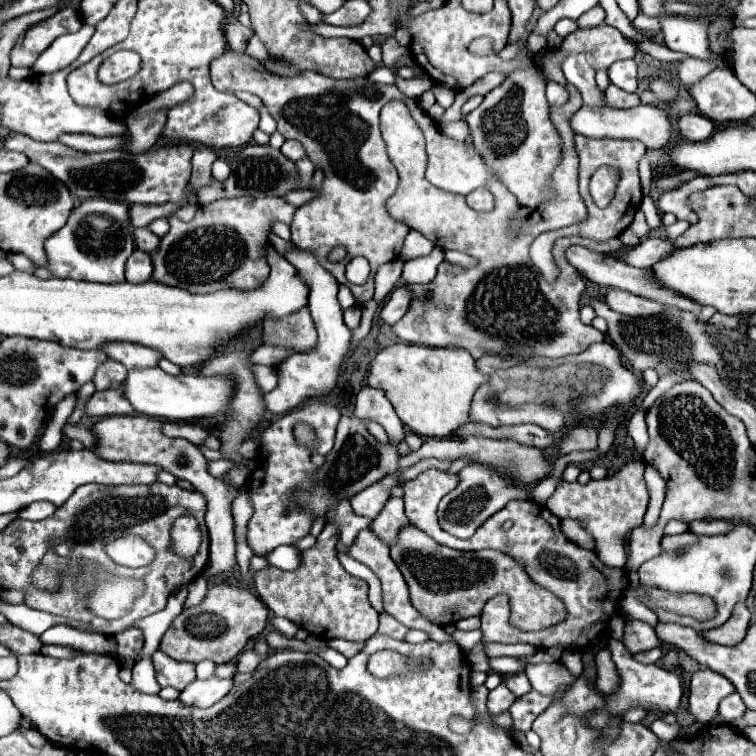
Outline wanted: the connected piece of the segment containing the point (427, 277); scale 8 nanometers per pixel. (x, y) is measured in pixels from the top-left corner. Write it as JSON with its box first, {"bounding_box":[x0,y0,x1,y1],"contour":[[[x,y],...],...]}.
{"bounding_box":[402,247,444,283],"contour":[[[436,247],[426,257],[404,261],[404,271],[402,271],[404,283],[430,283],[436,277],[436,269],[442,261],[444,261],[444,253],[436,251]]]}

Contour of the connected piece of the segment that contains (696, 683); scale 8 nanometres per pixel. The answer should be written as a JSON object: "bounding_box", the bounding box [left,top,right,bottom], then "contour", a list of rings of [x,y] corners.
{"bounding_box":[690,669,734,723],"contour":[[[698,669],[690,679],[690,711],[700,723],[708,723],[718,709],[718,703],[734,691],[734,685],[710,669]]]}

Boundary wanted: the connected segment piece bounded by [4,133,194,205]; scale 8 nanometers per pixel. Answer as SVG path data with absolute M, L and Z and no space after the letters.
M10 133L4 139L4 149L26 153L26 157L44 169L48 169L56 179L68 185L70 193L78 199L90 197L104 197L114 201L124 201L128 205L134 203L184 203L186 185L190 177L190 159L192 159L192 145L166 145L158 151L148 151L144 155L120 153L120 151L104 151L104 153L76 153L58 141L40 143L24 137L22 133Z

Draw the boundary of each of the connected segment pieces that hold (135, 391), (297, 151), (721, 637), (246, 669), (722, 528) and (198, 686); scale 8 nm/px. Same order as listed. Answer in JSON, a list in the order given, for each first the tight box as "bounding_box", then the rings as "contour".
[{"bounding_box":[122,367,232,421],"contour":[[[160,367],[130,369],[122,383],[122,393],[136,413],[166,419],[166,421],[192,421],[212,415],[222,415],[232,395],[232,381],[226,377],[200,377],[200,375],[168,375]]]},{"bounding_box":[280,141,306,163],"contour":[[[286,141],[280,151],[284,153],[286,159],[290,159],[290,161],[294,161],[294,163],[300,161],[300,159],[306,155],[306,153],[304,153],[304,147],[302,147],[298,141]]]},{"bounding_box":[700,602,750,647],"contour":[[[740,602],[734,607],[732,617],[722,627],[716,627],[716,629],[710,629],[710,631],[700,631],[700,635],[706,641],[730,647],[730,645],[738,645],[744,639],[749,624],[750,611],[748,611],[745,602]]]},{"bounding_box":[236,649,262,673],"contour":[[[252,649],[240,653],[240,655],[238,655],[238,663],[236,663],[238,673],[252,673],[260,661],[262,661],[262,659],[260,659]]]},{"bounding_box":[690,521,732,535],"contour":[[[692,521],[690,523],[690,531],[706,533],[706,535],[728,533],[728,529],[732,529],[732,523],[728,523],[728,521]]]},{"bounding_box":[178,679,232,707],"contour":[[[206,679],[206,681],[192,681],[184,691],[180,691],[178,701],[184,705],[194,705],[194,707],[212,707],[218,703],[228,691],[232,689],[232,679]]]}]

